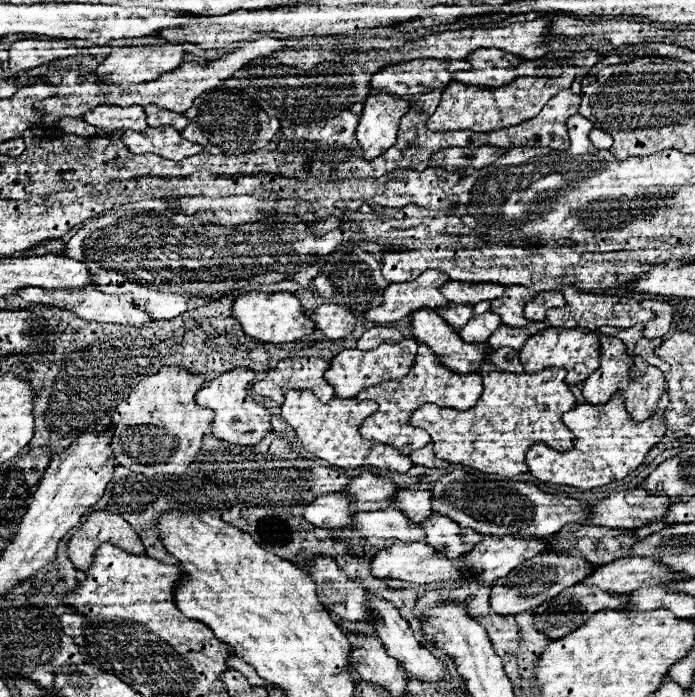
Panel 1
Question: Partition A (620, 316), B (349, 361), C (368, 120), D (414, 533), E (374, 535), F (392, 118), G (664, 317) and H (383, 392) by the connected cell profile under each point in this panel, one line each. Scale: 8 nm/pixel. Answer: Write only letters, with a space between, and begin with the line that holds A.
A
B
C F
D E
G
H

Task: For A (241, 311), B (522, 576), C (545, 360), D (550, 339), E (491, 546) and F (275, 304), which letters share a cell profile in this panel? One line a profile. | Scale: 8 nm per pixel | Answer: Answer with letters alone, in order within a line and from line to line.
A F
B
C D
E

